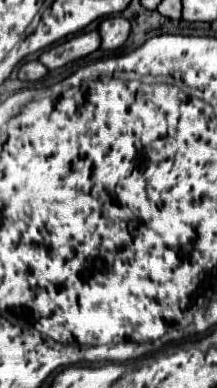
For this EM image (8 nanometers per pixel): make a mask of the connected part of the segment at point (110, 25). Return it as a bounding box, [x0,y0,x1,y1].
[99,16,131,50]

